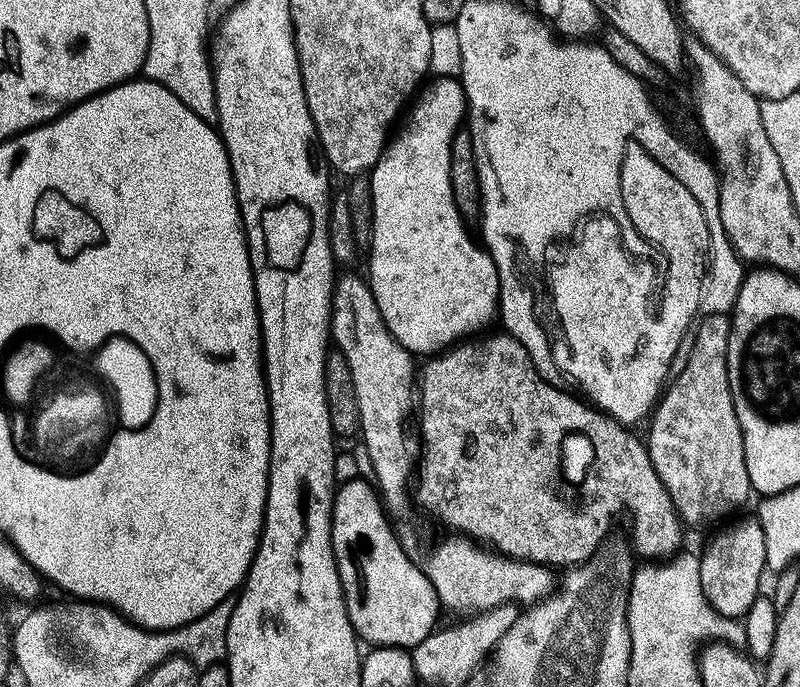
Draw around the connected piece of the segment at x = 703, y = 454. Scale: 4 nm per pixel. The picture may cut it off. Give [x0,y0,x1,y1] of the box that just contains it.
[646,314,752,528]

